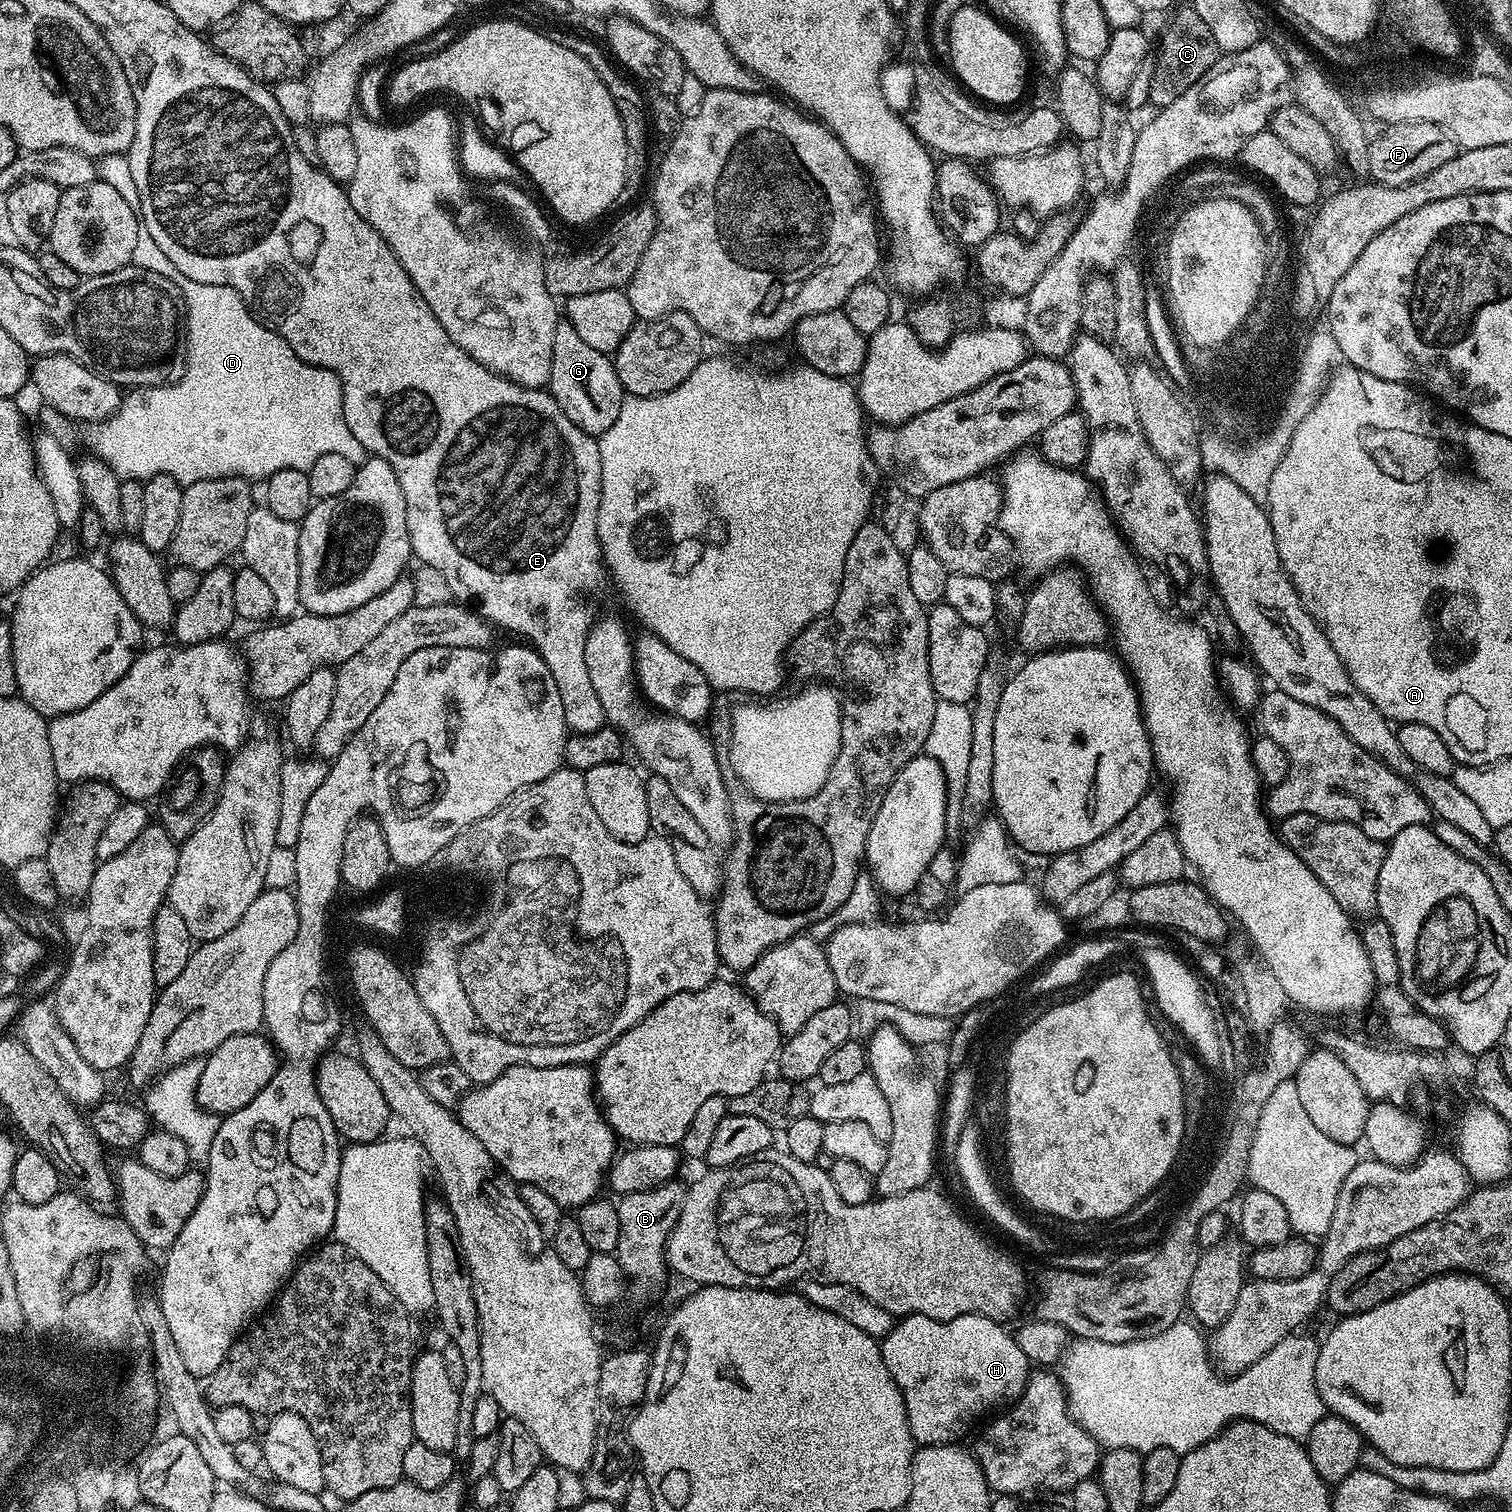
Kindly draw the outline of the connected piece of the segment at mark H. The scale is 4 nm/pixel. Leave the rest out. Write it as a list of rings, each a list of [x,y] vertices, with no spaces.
[[[910,1315],[895,1323],[890,1334],[881,1339],[880,1353],[903,1394],[907,1422],[917,1445],[957,1443],[978,1418],[1009,1407],[1021,1396],[1028,1384],[1032,1363],[1005,1328],[999,1321],[984,1315],[960,1315],[950,1320]]]

